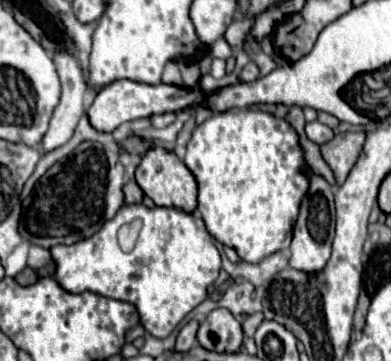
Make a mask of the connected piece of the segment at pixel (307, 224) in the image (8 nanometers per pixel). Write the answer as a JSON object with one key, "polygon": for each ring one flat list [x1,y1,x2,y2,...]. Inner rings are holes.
{"polygon":[[310,172,310,190,306,198,302,200,300,206,300,216,294,226,294,238,290,244,290,266,294,270,318,274,324,270,326,262,330,260,332,254,332,240,334,240,334,224,336,224,336,214,334,214,334,196,332,196,332,186,322,178]]}

